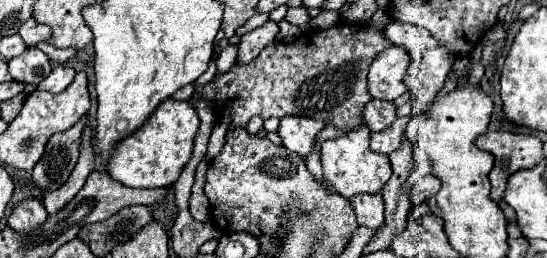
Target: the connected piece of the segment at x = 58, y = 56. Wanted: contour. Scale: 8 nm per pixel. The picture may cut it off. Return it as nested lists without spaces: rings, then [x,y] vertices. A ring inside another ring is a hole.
[[[42,42],[40,44],[36,44],[36,46],[31,47],[39,48],[44,53],[46,53],[52,61],[57,63],[60,62],[60,64],[65,63],[77,54],[75,48],[59,49],[46,42]]]

